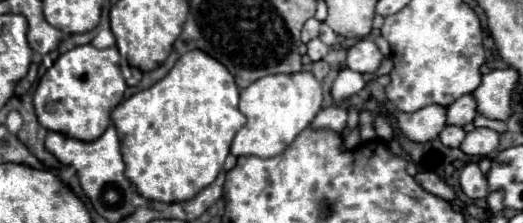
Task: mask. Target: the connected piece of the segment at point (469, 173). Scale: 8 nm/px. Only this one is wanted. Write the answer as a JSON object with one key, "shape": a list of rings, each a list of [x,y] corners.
{"shape":[[[470,162],[462,168],[460,174],[460,186],[468,198],[486,198],[488,196],[488,184],[484,174],[480,172],[478,164]]]}

